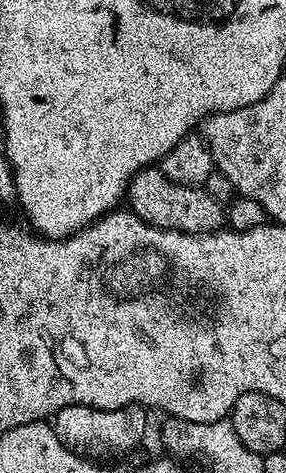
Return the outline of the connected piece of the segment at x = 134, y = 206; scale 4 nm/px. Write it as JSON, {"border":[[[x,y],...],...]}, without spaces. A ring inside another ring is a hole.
{"border":[[[144,168],[135,173],[127,186],[125,202],[131,213],[145,220],[145,224],[162,230],[179,230],[183,234],[213,234],[225,226],[221,204],[213,200],[204,187],[173,184],[173,180],[164,176],[159,168]]]}

